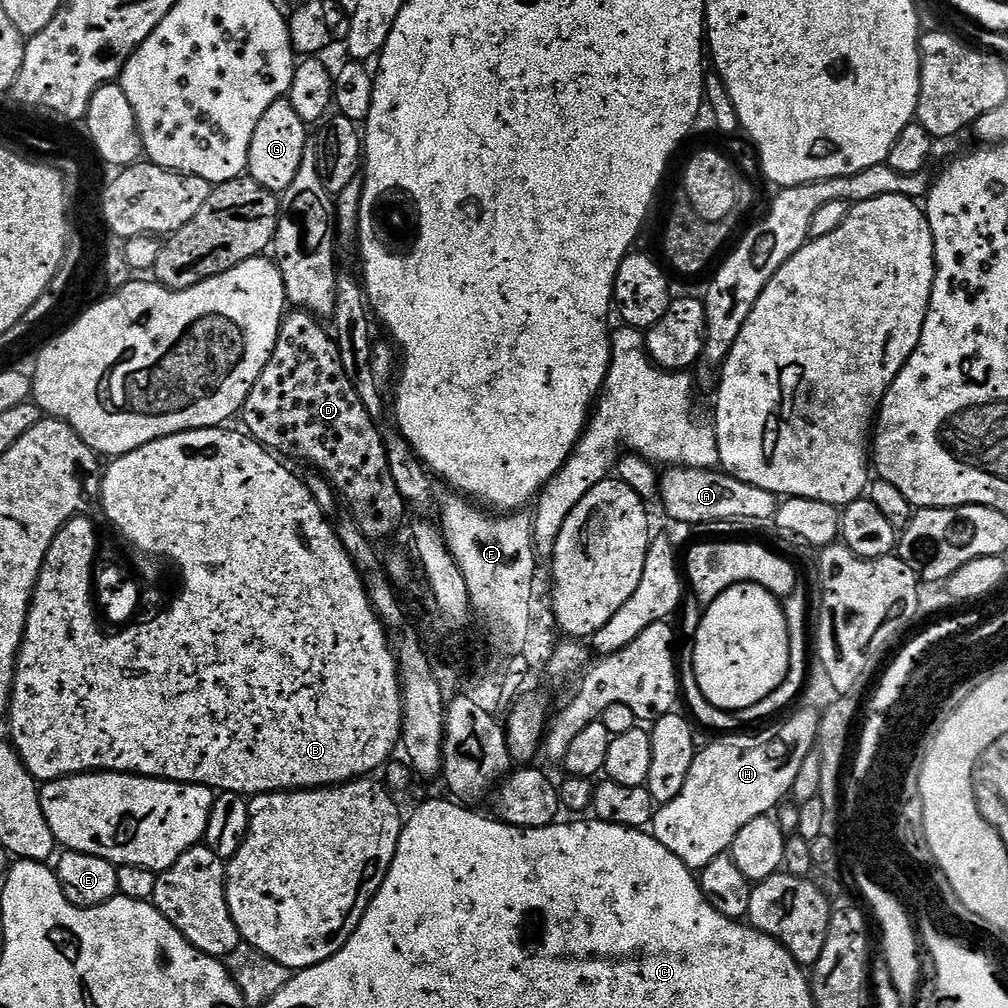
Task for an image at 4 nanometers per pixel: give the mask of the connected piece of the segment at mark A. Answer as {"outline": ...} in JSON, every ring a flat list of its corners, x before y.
{"outline":[[669,467,659,477,659,503,664,503,664,512,672,520,680,524,724,524,727,520,768,520,775,521,778,498,770,490,762,490,758,486,750,486,738,478,734,478,727,470,710,468,678,468]]}

